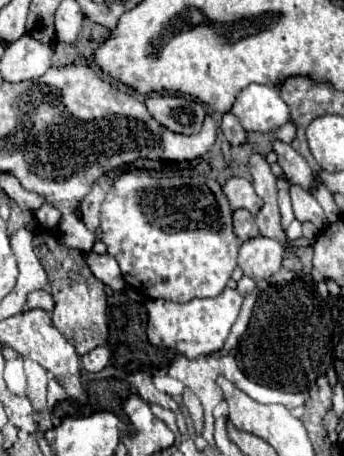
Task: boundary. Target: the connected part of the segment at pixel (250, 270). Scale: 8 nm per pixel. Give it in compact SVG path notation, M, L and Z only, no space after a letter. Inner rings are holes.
M262 235L244 241L238 253L238 265L242 267L244 275L254 281L268 279L272 273L280 269L280 263L282 263L282 245Z

